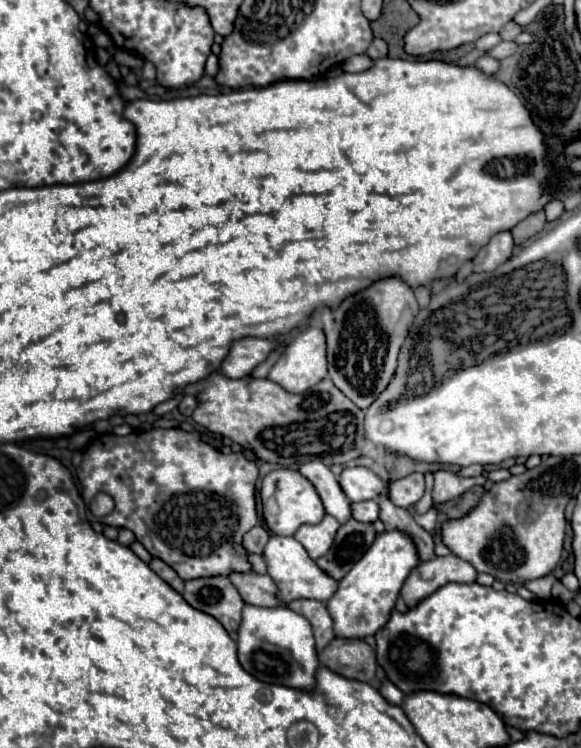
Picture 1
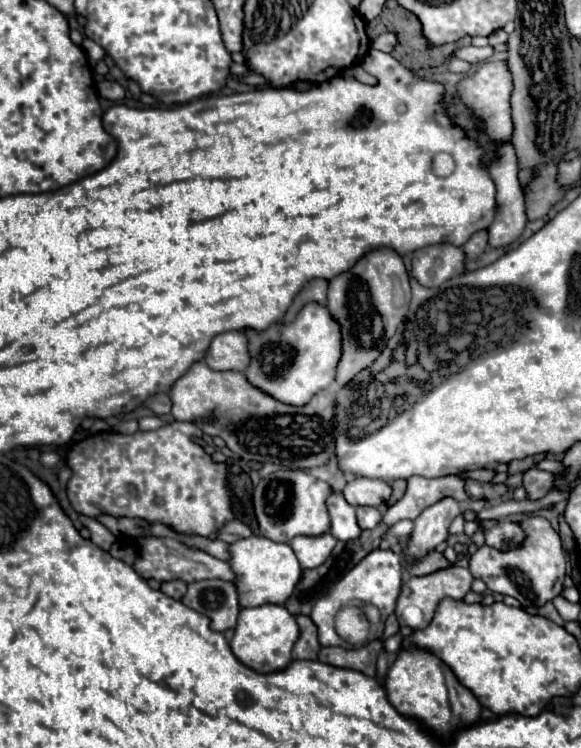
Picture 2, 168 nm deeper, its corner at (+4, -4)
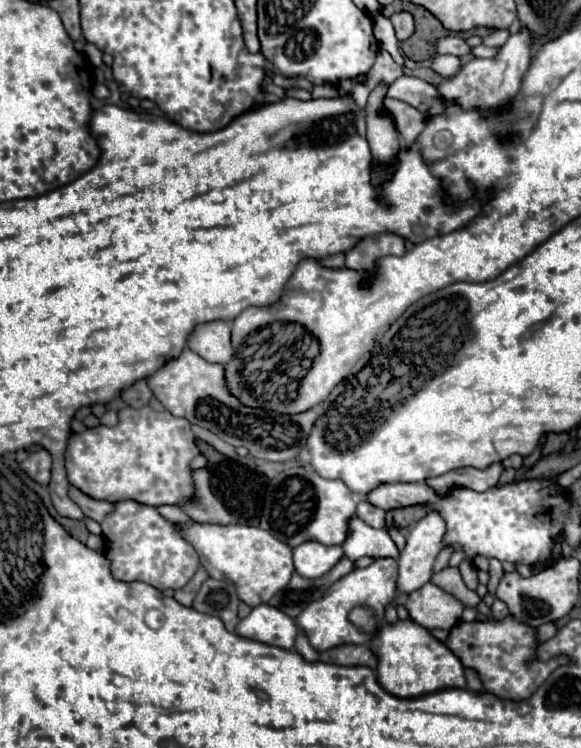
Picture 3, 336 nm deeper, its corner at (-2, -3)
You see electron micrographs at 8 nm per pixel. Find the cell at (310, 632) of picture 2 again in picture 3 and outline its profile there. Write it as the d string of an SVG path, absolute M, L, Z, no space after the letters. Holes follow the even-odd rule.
M300 631L300 635L296 637L296 645L294 645L294 649L306 659L306 661L318 661L318 651L310 645L310 641L308 641L308 637Z

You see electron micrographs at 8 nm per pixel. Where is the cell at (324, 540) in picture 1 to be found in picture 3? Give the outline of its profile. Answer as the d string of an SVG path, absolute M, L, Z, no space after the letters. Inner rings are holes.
M306 541L294 547L294 567L302 577L316 579L328 573L342 557L340 545L322 545L318 541Z

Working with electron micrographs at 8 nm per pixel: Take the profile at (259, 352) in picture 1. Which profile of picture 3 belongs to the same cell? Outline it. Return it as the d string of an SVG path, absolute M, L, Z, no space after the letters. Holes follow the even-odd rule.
M212 321L206 325L198 325L198 329L194 329L194 333L188 339L188 349L192 349L210 363L226 365L234 357L230 341L230 325L226 321Z

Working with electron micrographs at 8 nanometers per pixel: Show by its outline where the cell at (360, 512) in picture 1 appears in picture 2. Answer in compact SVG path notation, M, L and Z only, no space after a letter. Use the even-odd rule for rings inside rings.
M358 506L358 508L356 508L356 514L358 514L358 524L360 524L362 530L366 530L366 528L372 530L372 528L376 528L378 522L382 520L382 516L380 516L380 512L378 512L376 508Z

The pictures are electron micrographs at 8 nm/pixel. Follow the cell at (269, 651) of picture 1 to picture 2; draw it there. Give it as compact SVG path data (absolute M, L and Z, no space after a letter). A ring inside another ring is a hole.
M264 604L256 608L242 608L238 616L238 624L234 628L234 638L230 640L230 648L234 656L260 674L268 674L288 666L292 660L292 646L298 640L298 624L292 614L280 604Z

